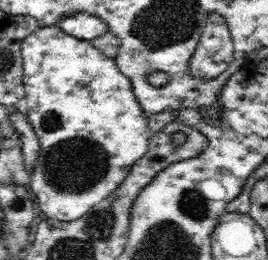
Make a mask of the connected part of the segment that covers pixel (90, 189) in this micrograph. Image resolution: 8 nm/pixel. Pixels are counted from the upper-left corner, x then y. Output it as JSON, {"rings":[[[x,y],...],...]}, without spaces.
{"rings":[[[56,25],[38,27],[23,40],[21,55],[23,58],[23,84],[25,85],[25,98],[22,106],[40,143],[40,156],[32,168],[32,174],[29,174],[30,190],[38,197],[42,214],[46,215],[48,219],[63,222],[80,219],[87,215],[95,204],[111,196],[112,192],[115,192],[124,183],[132,166],[148,151],[148,144],[154,132],[148,126],[146,112],[142,110],[132,92],[131,79],[120,72],[115,58],[104,55],[100,49],[90,45],[90,41],[70,36]]]}

